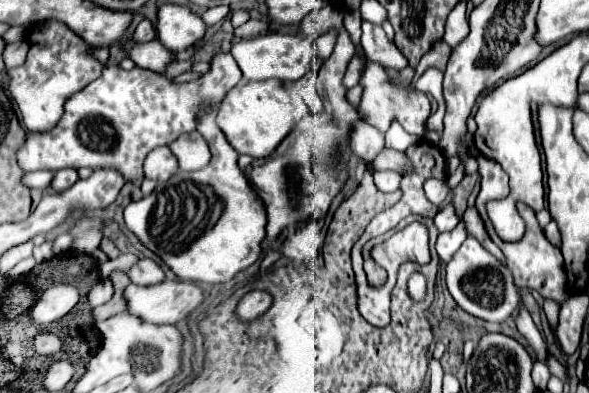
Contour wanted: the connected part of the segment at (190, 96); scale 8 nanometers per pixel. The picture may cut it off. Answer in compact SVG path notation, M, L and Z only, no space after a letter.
M218 53L214 55L214 59L210 61L210 69L190 81L190 83L172 83L170 79L166 79L164 75L158 75L154 71L146 71L140 67L134 67L130 71L122 69L120 65L110 65L102 69L102 75L88 83L82 91L74 93L66 105L64 105L64 115L60 119L60 123L46 131L46 133L26 133L26 139L22 143L22 147L16 151L16 159L18 165L22 167L24 173L28 171L38 171L38 169L46 169L46 171L58 171L64 167L104 167L110 165L114 169L118 169L126 181L134 181L134 179L142 179L142 163L146 159L146 155L160 147L160 145L170 145L174 139L178 139L182 133L190 133L196 129L198 125L198 113L204 107L212 107L216 103L222 101L224 93L230 91L234 85L238 85L238 81L242 79L242 73L234 61L234 57L230 53Z

